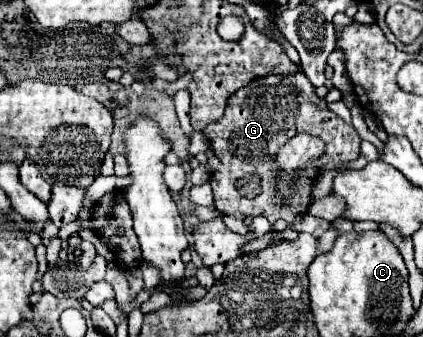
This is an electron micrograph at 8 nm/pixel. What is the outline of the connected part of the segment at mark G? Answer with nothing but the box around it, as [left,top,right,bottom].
[203,71,361,241]

